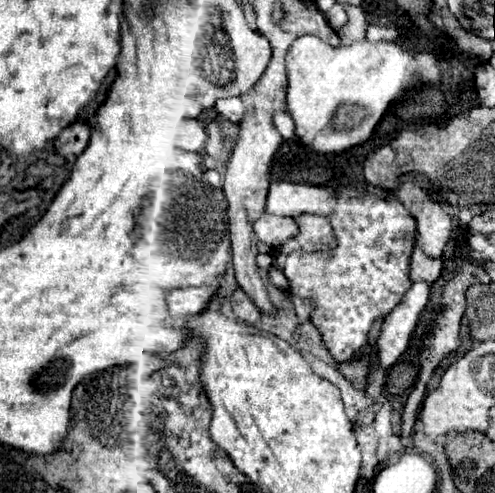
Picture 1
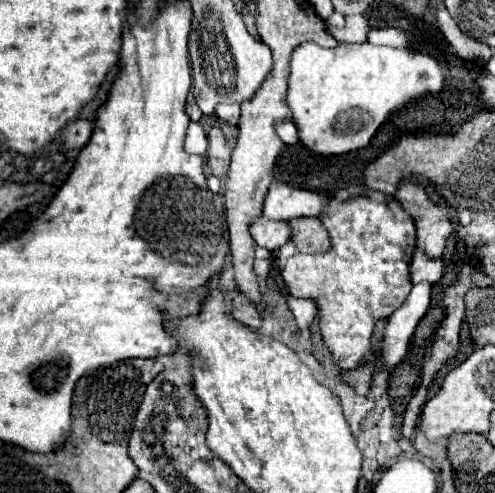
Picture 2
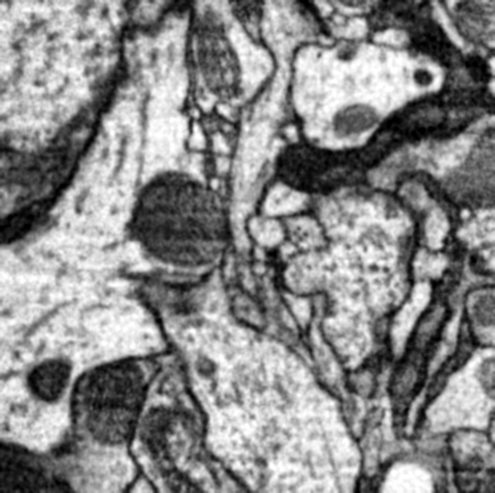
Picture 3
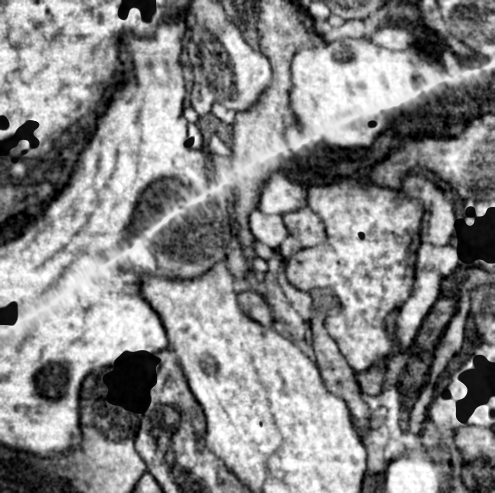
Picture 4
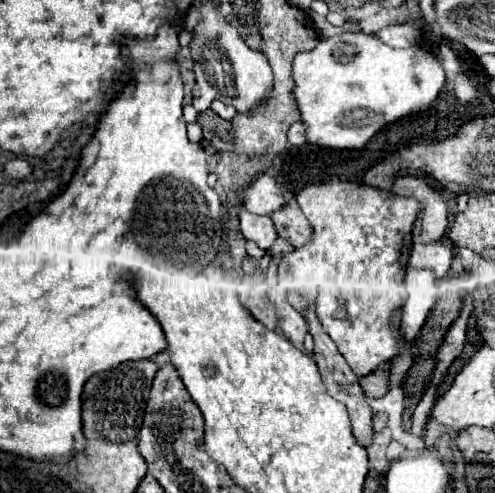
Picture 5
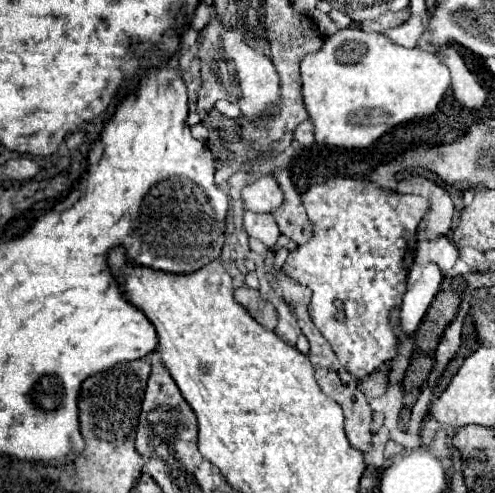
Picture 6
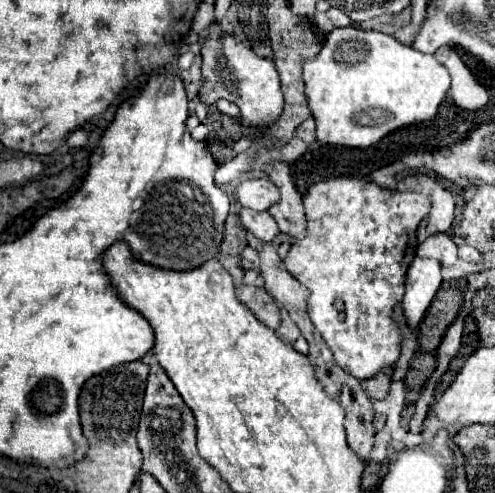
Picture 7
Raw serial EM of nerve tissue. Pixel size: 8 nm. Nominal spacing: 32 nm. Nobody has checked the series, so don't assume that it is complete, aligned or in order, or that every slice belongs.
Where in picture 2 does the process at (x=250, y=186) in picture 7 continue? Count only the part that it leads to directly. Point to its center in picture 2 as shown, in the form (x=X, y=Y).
(x=283, y=203)

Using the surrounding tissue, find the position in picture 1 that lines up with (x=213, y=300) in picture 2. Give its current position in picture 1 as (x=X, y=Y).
(x=214, y=295)

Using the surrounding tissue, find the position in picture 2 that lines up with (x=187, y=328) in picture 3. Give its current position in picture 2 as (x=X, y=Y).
(x=187, y=328)

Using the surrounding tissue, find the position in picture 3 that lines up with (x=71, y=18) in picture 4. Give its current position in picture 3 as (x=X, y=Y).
(x=75, y=16)

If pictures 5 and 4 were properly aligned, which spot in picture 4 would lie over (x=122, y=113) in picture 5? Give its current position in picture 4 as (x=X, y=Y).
(x=123, y=115)

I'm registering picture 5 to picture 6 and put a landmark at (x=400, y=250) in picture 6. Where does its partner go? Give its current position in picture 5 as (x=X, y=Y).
(x=395, y=250)

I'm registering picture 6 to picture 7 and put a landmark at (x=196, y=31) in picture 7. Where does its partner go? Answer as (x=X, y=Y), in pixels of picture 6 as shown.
(x=196, y=31)

